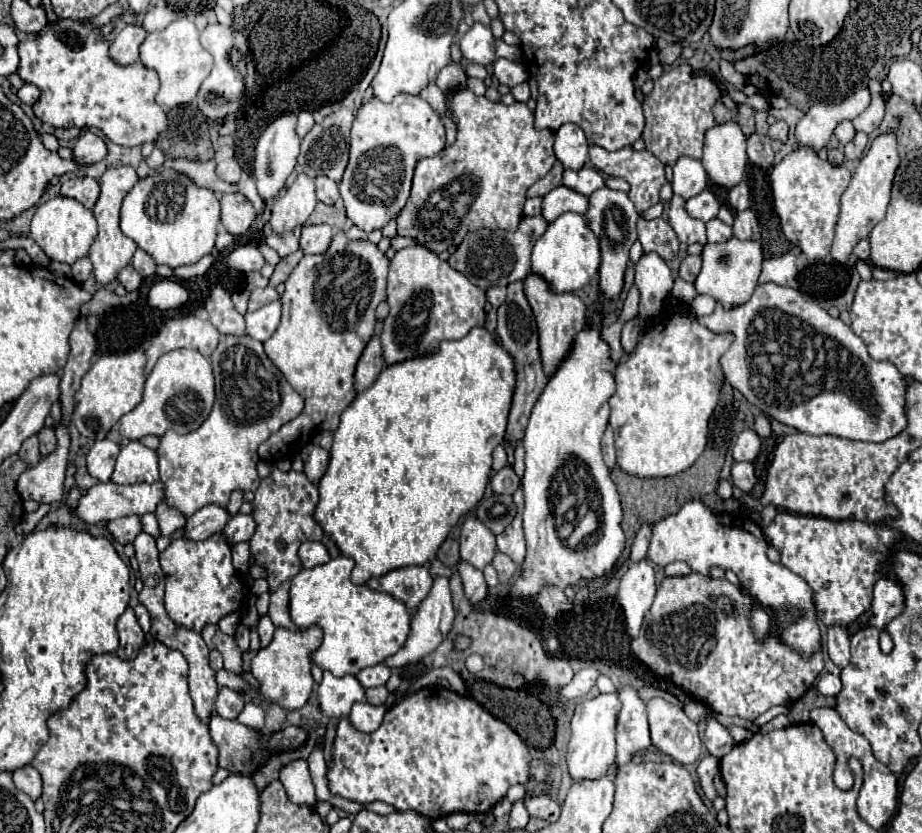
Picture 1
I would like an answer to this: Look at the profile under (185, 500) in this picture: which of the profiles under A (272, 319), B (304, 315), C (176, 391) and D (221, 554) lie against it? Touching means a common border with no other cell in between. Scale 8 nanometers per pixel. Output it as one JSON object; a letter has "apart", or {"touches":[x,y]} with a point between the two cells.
{"A":{"touches":[253,338]},"B":{"touches":[293,390]},"C":{"touches":[207,415]},"D":"apart"}

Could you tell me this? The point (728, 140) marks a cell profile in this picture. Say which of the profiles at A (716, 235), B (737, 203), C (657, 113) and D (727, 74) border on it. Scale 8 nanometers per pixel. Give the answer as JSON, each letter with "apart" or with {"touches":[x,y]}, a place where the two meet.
{"A":"apart","B":{"touches":[737,183]},"C":{"touches":[703,140]},"D":"apart"}

